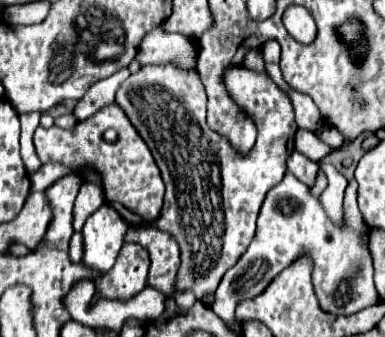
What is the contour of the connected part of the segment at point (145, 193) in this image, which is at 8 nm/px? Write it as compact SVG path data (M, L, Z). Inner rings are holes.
M117 103L101 107L93 117L85 121L77 121L73 129L61 129L55 125L49 129L39 127L35 131L33 141L41 163L55 161L71 169L73 173L97 173L101 179L101 187L105 191L105 201L127 221L127 225L149 227L159 217L165 193L159 167L155 165L149 147L145 145L145 141L141 139L141 135ZM107 129L117 131L117 141L103 139Z

